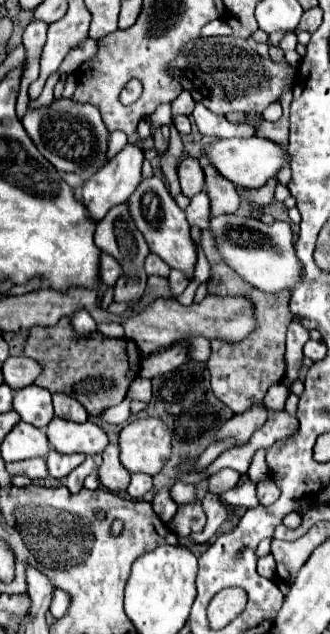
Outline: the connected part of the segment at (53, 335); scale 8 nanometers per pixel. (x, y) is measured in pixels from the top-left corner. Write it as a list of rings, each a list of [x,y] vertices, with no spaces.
[[[68,317],[60,319],[54,327],[32,327],[28,331],[28,341],[24,355],[42,365],[42,373],[34,381],[52,393],[66,393],[78,399],[86,411],[100,417],[108,407],[118,405],[138,375],[140,351],[134,343],[134,351],[128,351],[130,341],[108,339],[102,335],[78,335]]]

